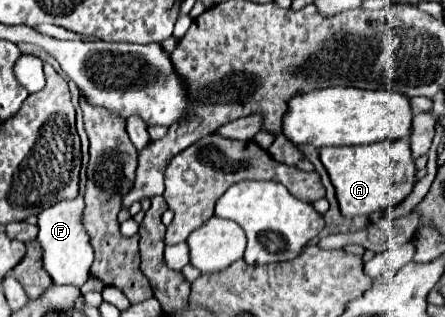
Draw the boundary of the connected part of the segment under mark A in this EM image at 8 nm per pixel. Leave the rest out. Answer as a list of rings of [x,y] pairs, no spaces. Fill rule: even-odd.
[[[377,141],[371,145],[349,145],[349,147],[323,147],[319,149],[319,159],[325,165],[329,179],[335,187],[337,201],[343,217],[369,215],[375,211],[385,211],[387,207],[399,205],[413,189],[415,183],[415,161],[411,157],[409,141]]]

